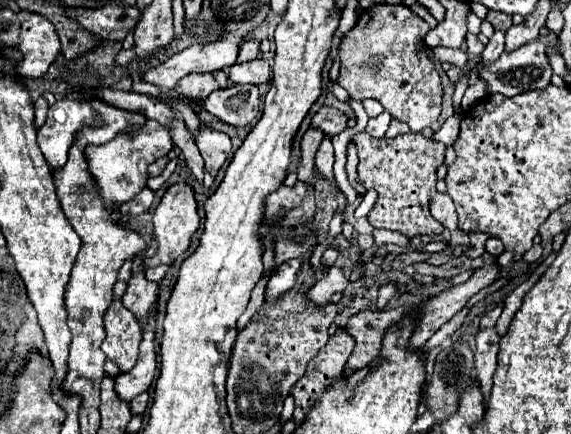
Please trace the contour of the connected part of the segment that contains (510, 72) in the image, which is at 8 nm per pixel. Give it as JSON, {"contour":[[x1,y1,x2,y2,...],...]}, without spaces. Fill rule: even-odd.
{"contour":[[535,40,531,44,523,44,523,48,517,48,515,52,505,52,495,60,495,64,487,64,483,68,483,76,479,76,487,84,487,94,501,94,505,98,523,94,527,90,537,90,545,88,551,82,551,66,545,56,545,46,541,40]]}

